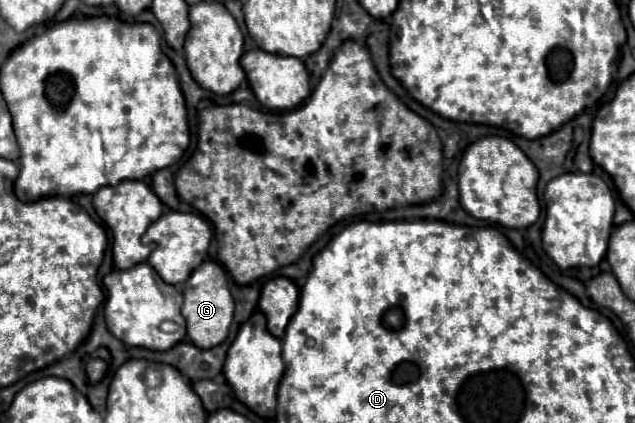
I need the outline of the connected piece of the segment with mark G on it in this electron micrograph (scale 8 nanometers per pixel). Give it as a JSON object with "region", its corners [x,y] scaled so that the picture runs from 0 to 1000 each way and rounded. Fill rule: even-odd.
{"region":[[[321,619],[315,624],[302,652],[290,667],[290,723],[287,747],[293,757],[296,799],[312,823],[337,823],[343,818],[356,794],[365,761],[369,738],[369,709],[359,686],[359,648],[356,638],[340,619]]]}

